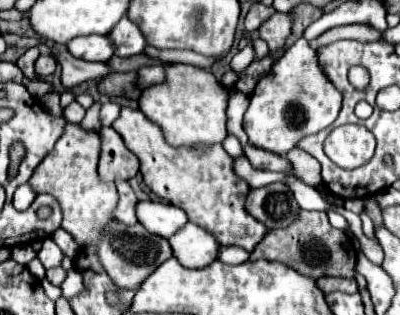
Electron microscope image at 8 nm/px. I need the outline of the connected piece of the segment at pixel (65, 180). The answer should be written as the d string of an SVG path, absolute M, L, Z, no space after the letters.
M66 124L64 134L58 138L52 152L38 164L30 184L36 192L48 192L58 198L62 206L62 228L72 234L72 238L82 246L96 246L98 260L104 266L112 282L126 290L138 290L140 284L172 256L168 240L150 234L142 224L126 226L118 220L112 220L110 214L116 208L118 192L112 182L104 182L98 174L100 158L100 136L94 130L84 130L80 124Z

